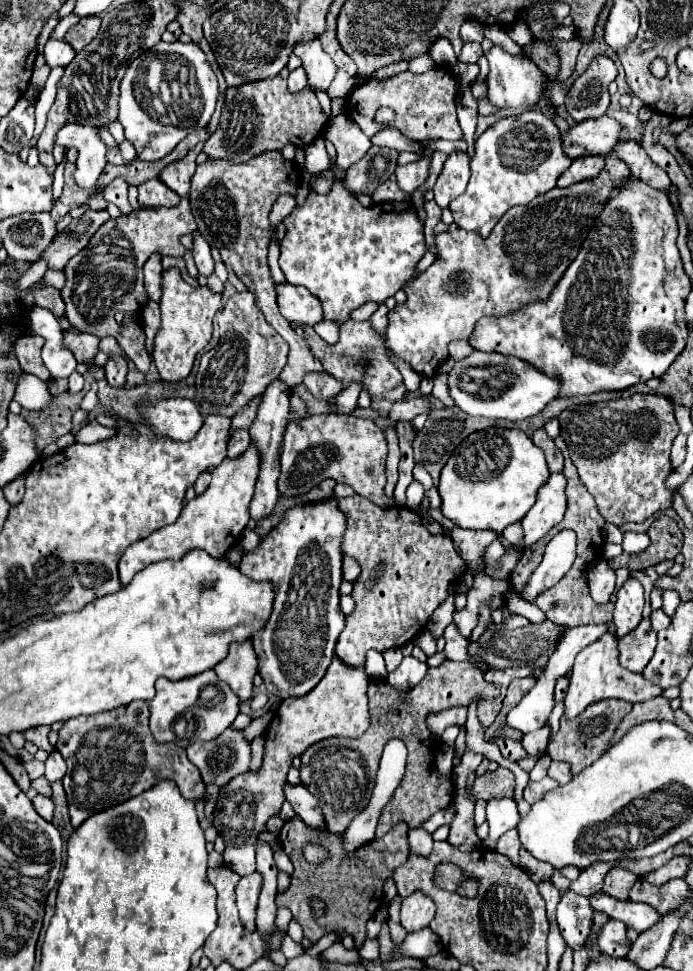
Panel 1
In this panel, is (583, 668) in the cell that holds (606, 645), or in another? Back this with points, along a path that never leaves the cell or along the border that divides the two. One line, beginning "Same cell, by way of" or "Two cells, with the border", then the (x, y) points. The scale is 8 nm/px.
Same cell, by way of (607, 652)

